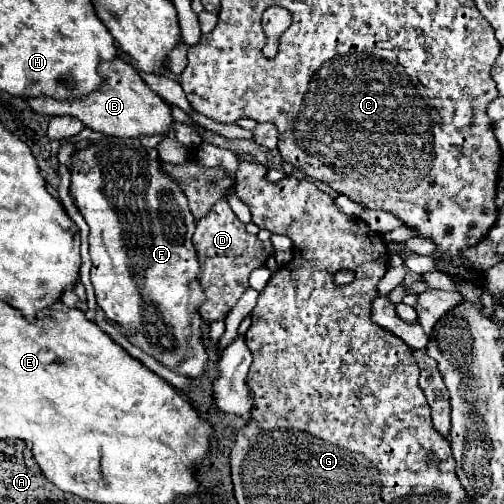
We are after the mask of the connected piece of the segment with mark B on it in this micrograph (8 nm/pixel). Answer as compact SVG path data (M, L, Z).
M117 58L115 62L105 62L99 66L99 72L107 78L95 94L81 98L79 102L59 102L55 98L31 98L29 104L35 112L47 116L75 116L87 128L103 132L107 136L119 138L143 138L143 136L169 136L175 128L175 118L171 114L171 104L155 94L139 76L139 72L129 64Z

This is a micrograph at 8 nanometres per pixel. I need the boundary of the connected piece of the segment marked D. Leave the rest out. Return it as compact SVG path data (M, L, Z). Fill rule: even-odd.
M229 188L229 192L197 222L197 230L193 234L195 248L199 250L199 260L203 262L201 282L207 298L203 302L203 308L199 308L199 314L205 322L225 318L243 290L249 286L249 272L261 266L261 262L265 262L275 252L271 242L261 242L257 236L245 230L245 224L235 216L227 202L229 194L233 194L233 188Z

